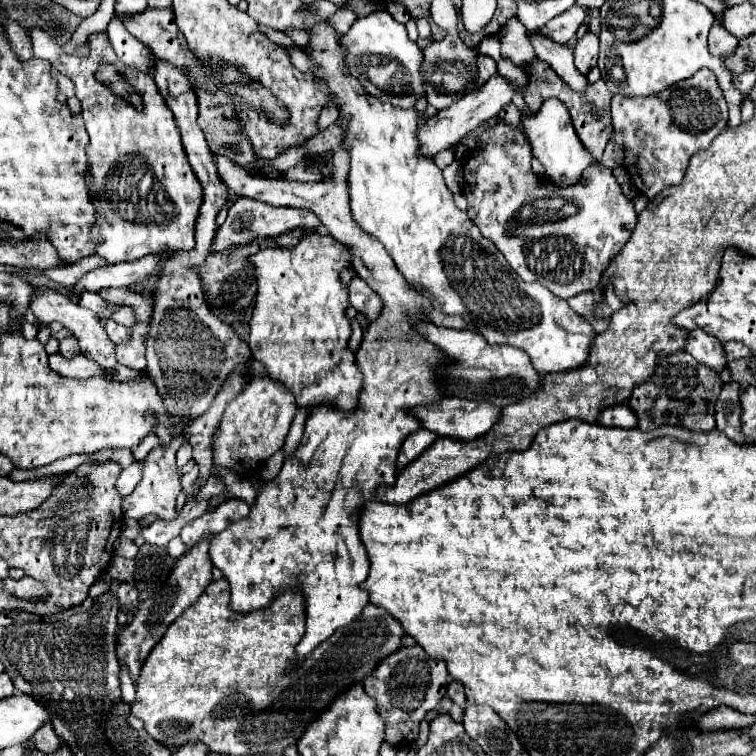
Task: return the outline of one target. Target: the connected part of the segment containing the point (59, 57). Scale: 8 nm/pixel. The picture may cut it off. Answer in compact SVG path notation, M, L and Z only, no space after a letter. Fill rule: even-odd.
M33 29L31 31L31 43L33 43L33 51L37 59L47 59L53 69L57 69L59 73L63 73L65 77L69 77L75 85L75 95L81 101L81 115L85 119L85 127L87 133L91 137L91 143L87 147L87 157L91 163L91 171L89 171L89 189L93 195L93 205L97 209L97 237L101 237L101 245L97 247L97 255L107 259L109 263L121 263L121 261L133 261L139 257L145 257L149 253L159 253L159 251L189 251L195 245L195 221L197 221L197 213L203 201L203 189L201 183L197 181L183 145L181 145L181 135L179 129L173 121L173 113L167 109L161 93L157 93L157 85L153 85L153 79L149 75L139 73L133 67L125 67L119 61L119 71L127 73L129 83L133 85L133 89L137 89L139 93L143 93L145 99L145 111L139 113L137 109L133 109L129 103L125 103L123 97L117 97L113 91L109 91L109 87L101 85L93 73L99 67L99 61L117 61L117 55L107 39L105 33L97 33L89 37L89 47L91 47L91 55L81 59L75 55L65 55L63 49L59 47L59 43L45 33L43 29ZM97 181L101 181L101 189L97 189ZM125 181L137 181L137 195L133 191L127 189ZM95 191L113 191L109 199L105 197L95 197Z

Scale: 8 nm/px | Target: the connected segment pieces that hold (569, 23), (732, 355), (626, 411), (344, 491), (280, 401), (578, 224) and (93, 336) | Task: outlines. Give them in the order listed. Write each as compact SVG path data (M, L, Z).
M573 5L571 9L567 9L565 13L553 17L543 29L539 29L539 33L551 37L555 43L567 43L571 37L575 37L577 29L585 23L585 7Z
M725 343L725 353L727 353L727 361L733 361L733 359L751 359L751 351L741 345L741 343Z
M613 405L609 409L603 409L599 413L599 425L609 425L609 427L623 427L623 429L633 429L637 427L637 417L633 417L633 409L629 405Z
M341 145L333 157L333 181L315 183L257 179L231 159L215 157L221 179L235 195L315 213L327 233L349 249L357 275L371 285L385 303L383 315L369 325L361 349L355 355L363 373L359 409L349 413L335 411L327 405L313 409L307 417L297 455L287 457L277 479L261 487L249 517L216 534L213 543L217 545L209 545L213 565L219 567L231 583L231 609L237 613L263 609L281 589L301 585L307 603L307 631L297 645L301 659L331 637L335 629L349 625L369 603L367 593L359 589L369 571L367 551L359 537L359 515L363 505L374 497L377 485L393 485L401 443L421 427L405 409L443 397L435 369L445 357L429 341L417 337L409 321L409 315L413 319L425 319L421 307L429 305L429 301L409 289L409 283L397 271L385 247L363 233L353 221L347 193L349 153L343 151Z
M249 375L241 393L227 405L213 435L213 465L227 467L239 475L257 469L283 447L291 421L297 413L295 397L265 375Z
M497 121L493 127L485 129L477 137L477 147L465 163L463 195L469 203L469 219L479 227L483 237L495 243L513 271L523 281L539 281L561 299L569 299L583 291L595 291L599 287L603 271L607 269L611 259L625 247L637 223L633 201L623 195L611 169L593 165L591 169L587 169L583 183L567 189L551 187L543 177L537 177L531 171L531 149L525 135L503 121Z
M37 289L37 295L35 295L33 301L31 301L31 311L33 311L33 315L35 315L43 325L49 325L49 323L53 323L53 321L61 323L61 325L79 341L81 355L83 355L83 357L87 357L89 361L97 363L97 365L103 367L105 371L113 371L113 369L115 369L115 365L117 365L117 359L115 359L115 343L107 337L103 325L99 323L99 319L97 319L89 309L75 305L75 303L69 301L65 295L61 295L59 291L53 291L53 289L41 291L41 289Z

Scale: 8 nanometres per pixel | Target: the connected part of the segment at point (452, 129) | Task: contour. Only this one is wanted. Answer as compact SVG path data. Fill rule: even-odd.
M497 73L481 89L475 89L475 91L467 93L465 97L461 97L459 101L455 101L451 107L441 109L435 117L427 119L423 125L417 127L417 141L421 145L421 155L435 157L443 149L453 149L465 135L473 133L481 125L481 121L489 121L489 119L497 117L501 107L511 103L511 95L513 95L511 85L507 83L505 77L501 77Z

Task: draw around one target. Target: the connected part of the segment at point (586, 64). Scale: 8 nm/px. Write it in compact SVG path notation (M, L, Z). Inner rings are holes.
M589 31L575 45L575 65L583 75L587 75L589 69L597 65L597 53L599 53L599 37Z

